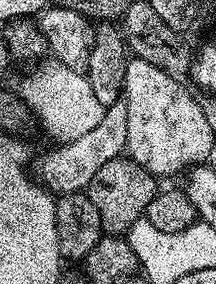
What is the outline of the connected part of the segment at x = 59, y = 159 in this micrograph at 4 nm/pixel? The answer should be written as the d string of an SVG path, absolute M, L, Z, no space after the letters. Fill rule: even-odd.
M123 101L114 102L104 109L97 128L85 132L85 136L77 136L77 140L56 145L55 150L42 156L39 162L38 181L52 195L77 194L86 191L87 185L97 176L97 172L109 160L120 157L126 151L129 136L129 112Z

